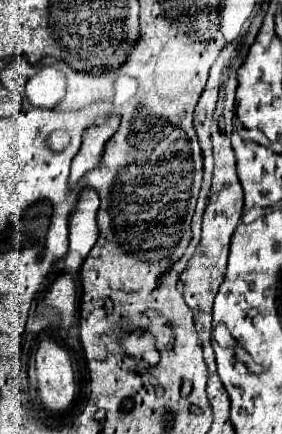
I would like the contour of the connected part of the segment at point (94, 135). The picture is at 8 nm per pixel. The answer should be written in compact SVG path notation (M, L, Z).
M109 115L103 123L95 123L83 131L81 149L77 151L77 155L71 161L71 175L69 175L71 185L77 185L91 169L95 169L101 163L105 145L117 131L119 119L121 117L117 115Z

